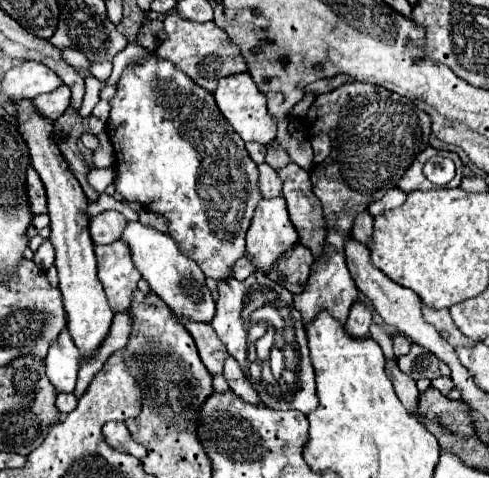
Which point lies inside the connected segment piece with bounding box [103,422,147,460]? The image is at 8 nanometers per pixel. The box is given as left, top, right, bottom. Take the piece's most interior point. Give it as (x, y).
(116, 434)

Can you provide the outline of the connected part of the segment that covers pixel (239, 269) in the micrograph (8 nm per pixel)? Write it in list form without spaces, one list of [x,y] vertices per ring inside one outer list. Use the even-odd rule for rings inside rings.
[[[245,256],[245,258],[241,258],[241,262],[235,264],[235,278],[237,280],[245,280],[253,270],[255,270],[255,266],[251,264],[251,258]]]

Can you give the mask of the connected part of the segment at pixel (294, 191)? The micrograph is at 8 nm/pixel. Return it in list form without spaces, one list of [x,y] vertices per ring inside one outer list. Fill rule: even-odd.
[[[287,164],[277,170],[283,180],[283,198],[287,200],[289,218],[299,232],[301,244],[311,248],[313,256],[321,254],[325,240],[325,222],[321,204],[313,194],[313,184],[309,172],[301,170],[297,164]]]

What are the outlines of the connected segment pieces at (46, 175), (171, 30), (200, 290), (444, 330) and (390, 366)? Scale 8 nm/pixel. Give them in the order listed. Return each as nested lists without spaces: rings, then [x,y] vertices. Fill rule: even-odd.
[[[23,100],[17,104],[17,118],[19,118],[19,132],[23,134],[31,164],[41,176],[45,190],[47,190],[47,204],[49,204],[49,216],[51,216],[51,244],[55,246],[57,258],[55,268],[59,272],[59,290],[63,294],[63,304],[67,312],[67,330],[79,348],[81,362],[95,356],[95,352],[101,348],[103,340],[109,336],[111,322],[115,312],[109,308],[109,302],[105,298],[105,290],[97,278],[97,262],[93,254],[93,240],[89,236],[89,216],[87,216],[87,198],[77,182],[77,178],[67,168],[59,148],[51,140],[53,124],[45,118],[41,118],[35,108],[31,106],[31,100]]]
[[[177,13],[167,14],[165,22],[165,40],[161,42],[161,46],[155,50],[155,56],[161,60],[169,60],[177,66],[177,70],[183,70],[197,86],[205,88],[207,92],[215,92],[217,82],[225,76],[233,76],[239,72],[247,72],[245,60],[241,58],[239,48],[229,42],[225,30],[217,28],[213,22],[205,22],[205,24],[197,24],[197,22],[189,22],[179,18]]]
[[[127,222],[121,238],[131,250],[131,258],[141,272],[141,276],[149,282],[153,292],[179,316],[185,316],[189,320],[197,322],[211,322],[215,316],[215,302],[211,298],[211,292],[205,284],[205,274],[201,268],[181,252],[177,242],[171,234],[165,234],[161,230],[151,230],[149,226],[137,222]]]
[[[423,304],[421,310],[423,310],[423,318],[425,318],[429,324],[433,324],[433,326],[437,328],[437,332],[439,332],[451,346],[471,346],[471,344],[473,344],[473,340],[465,338],[465,336],[457,330],[457,326],[453,324],[447,308],[435,310],[435,308],[429,308],[429,306]]]
[[[389,360],[387,362],[387,374],[397,390],[397,396],[399,400],[403,402],[403,406],[407,408],[409,414],[419,414],[419,390],[415,386],[415,380],[409,378],[407,374],[403,374],[399,368],[397,368],[397,362]]]

